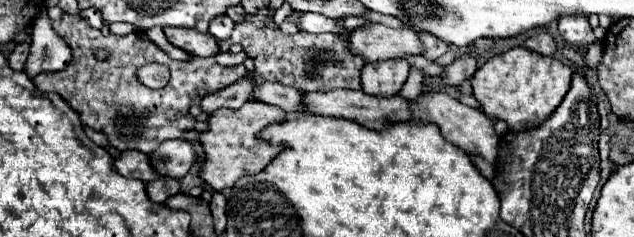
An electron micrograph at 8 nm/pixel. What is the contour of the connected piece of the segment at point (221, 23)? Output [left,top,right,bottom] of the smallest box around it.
[210,16,234,40]

